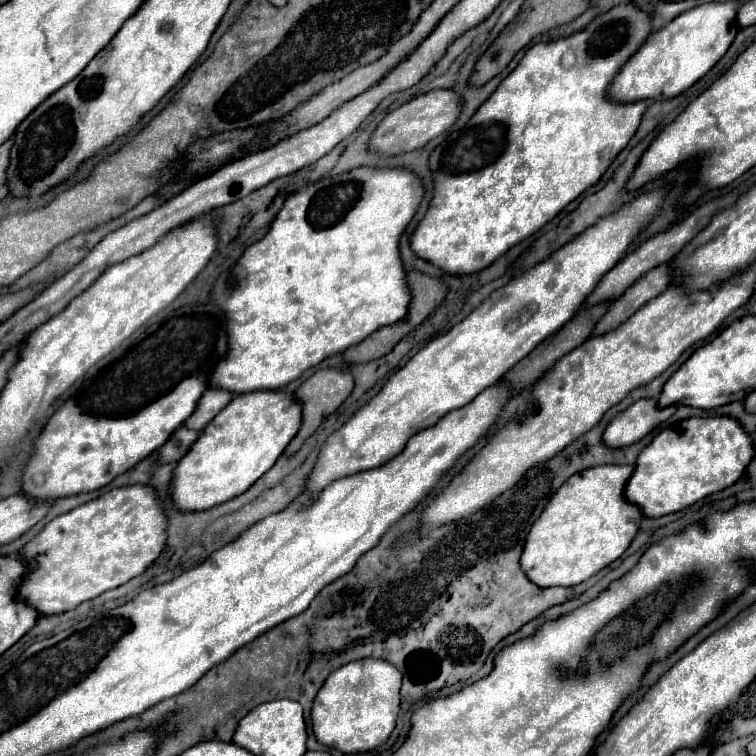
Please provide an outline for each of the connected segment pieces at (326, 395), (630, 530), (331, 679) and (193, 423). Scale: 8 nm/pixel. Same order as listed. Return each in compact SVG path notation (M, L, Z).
M320 369L320 371L316 371L312 377L308 377L308 379L296 389L296 393L294 393L294 397L302 403L302 425L300 425L300 431L296 433L296 437L290 441L290 445L286 447L286 451L284 451L282 455L284 455L284 457L294 455L294 453L304 445L304 441L320 427L320 423L322 423L328 415L332 415L332 413L342 405L342 401L350 395L352 387L354 387L354 379L352 379L352 375L350 375L348 371Z
M604 465L572 475L548 501L530 527L520 567L538 587L574 587L616 561L638 531L642 511L624 499L624 485L634 465Z
M382 659L350 661L328 675L312 705L312 731L318 743L342 753L364 753L380 747L392 733L400 709L402 673Z
M206 389L204 395L198 401L196 411L184 421L182 427L186 429L194 429L194 431L202 431L206 427L206 423L220 411L224 409L230 401L232 401L232 393L228 391L220 391L220 389Z

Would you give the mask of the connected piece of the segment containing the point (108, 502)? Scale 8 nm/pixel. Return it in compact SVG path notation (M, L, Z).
M144 485L110 489L98 499L92 499L64 515L54 517L32 541L28 541L18 551L18 557L28 561L32 569L20 579L16 593L42 617L66 613L78 607L80 603L90 601L102 595L104 591L116 589L126 581L130 581L132 577L140 575L160 555L164 543L166 543L166 517L162 513L162 505L154 489Z

